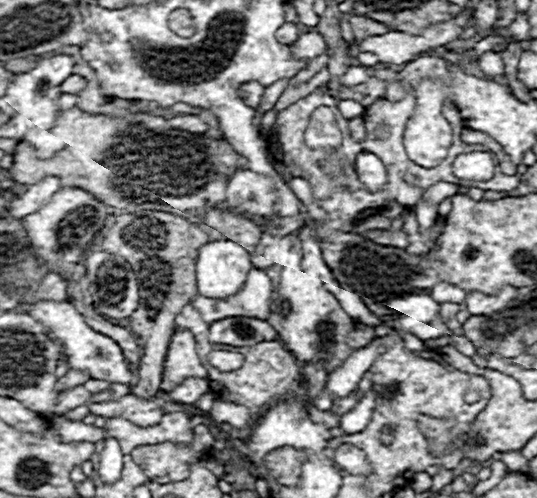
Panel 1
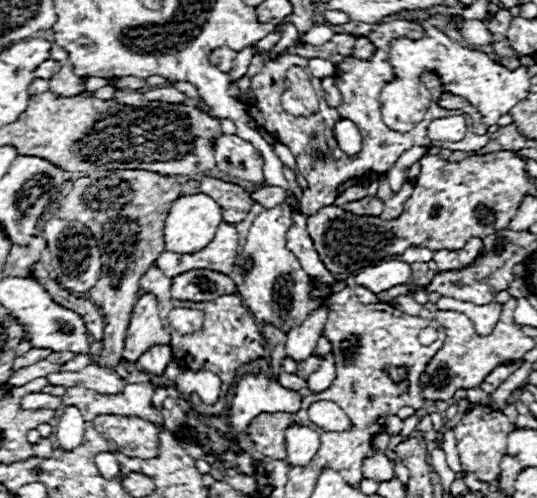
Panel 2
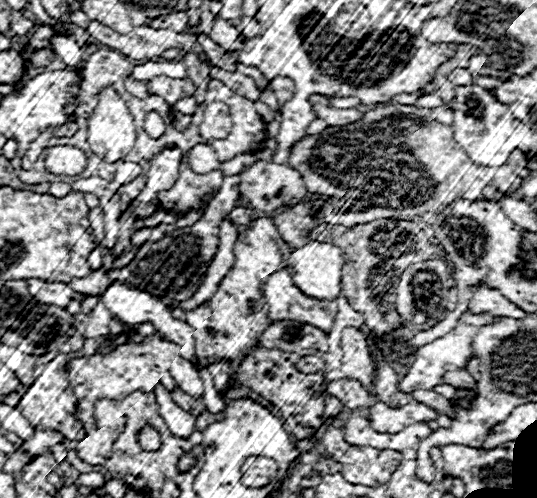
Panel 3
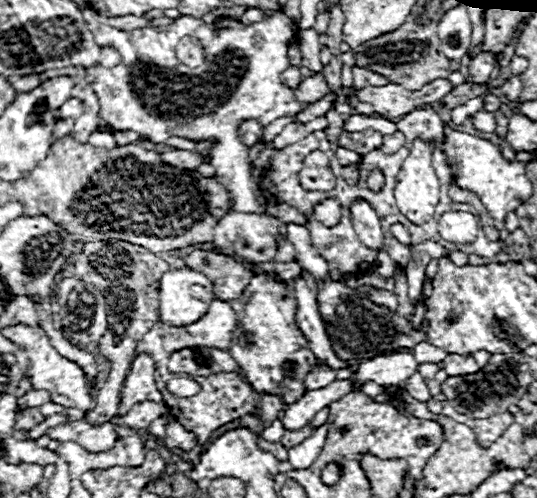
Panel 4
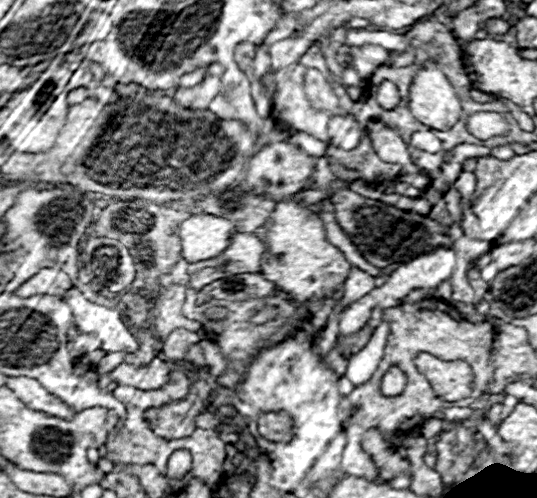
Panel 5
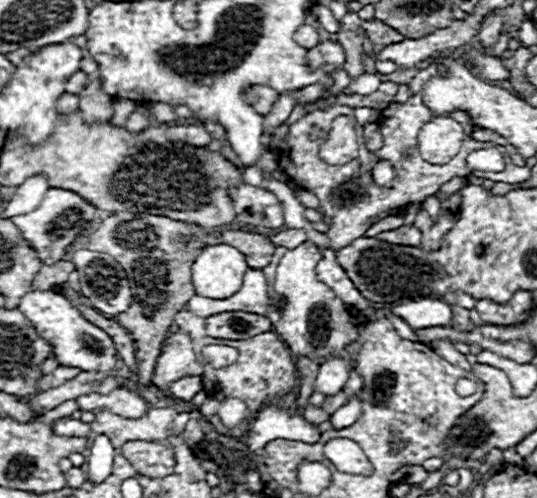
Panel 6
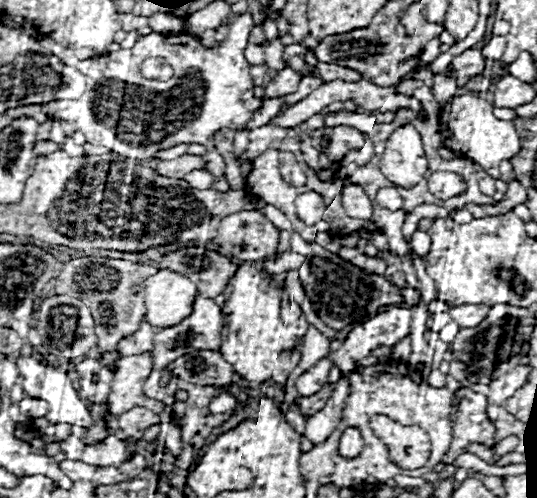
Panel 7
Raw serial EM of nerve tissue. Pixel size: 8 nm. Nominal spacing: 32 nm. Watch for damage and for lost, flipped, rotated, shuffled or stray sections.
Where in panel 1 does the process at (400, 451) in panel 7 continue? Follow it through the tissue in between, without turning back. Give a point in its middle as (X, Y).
(438, 431)

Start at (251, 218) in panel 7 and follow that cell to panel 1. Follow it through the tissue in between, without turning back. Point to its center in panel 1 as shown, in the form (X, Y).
(253, 192)

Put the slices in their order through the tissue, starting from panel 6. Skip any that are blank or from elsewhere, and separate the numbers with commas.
6, 2, 1, 4, 3, 5, 7

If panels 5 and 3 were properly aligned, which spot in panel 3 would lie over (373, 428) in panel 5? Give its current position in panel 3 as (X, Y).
(168, 478)

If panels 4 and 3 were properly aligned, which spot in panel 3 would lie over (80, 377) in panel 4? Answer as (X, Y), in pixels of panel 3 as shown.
(418, 358)

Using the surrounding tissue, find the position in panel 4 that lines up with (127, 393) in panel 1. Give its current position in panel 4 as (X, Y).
(83, 417)

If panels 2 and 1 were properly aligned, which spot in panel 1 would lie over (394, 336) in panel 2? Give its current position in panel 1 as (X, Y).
(437, 389)

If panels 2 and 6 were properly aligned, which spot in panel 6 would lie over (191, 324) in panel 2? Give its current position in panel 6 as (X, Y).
(226, 359)

